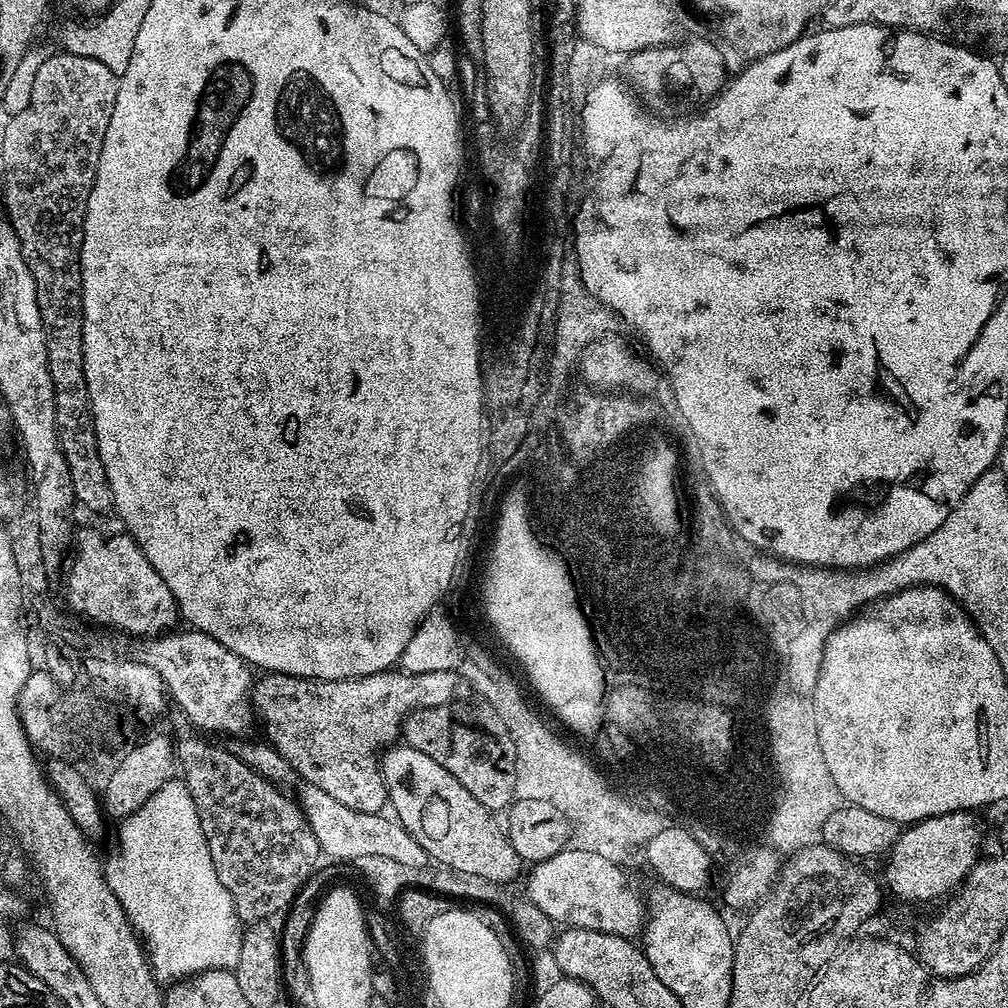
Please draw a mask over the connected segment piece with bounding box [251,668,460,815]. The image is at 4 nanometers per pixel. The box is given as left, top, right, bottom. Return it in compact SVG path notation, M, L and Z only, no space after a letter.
M394 668L356 679L314 680L280 673L267 673L262 678L253 683L251 705L257 719L262 720L266 728L265 737L272 747L290 762L305 783L318 786L342 806L358 813L376 815L388 804L388 791L379 766L381 752L399 739L404 721L410 713L421 708L440 708L443 700L450 698L460 688L459 680L452 674L410 678L407 672Z

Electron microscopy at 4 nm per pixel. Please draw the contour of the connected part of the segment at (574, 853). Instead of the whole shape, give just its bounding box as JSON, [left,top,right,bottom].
[526,847,646,938]

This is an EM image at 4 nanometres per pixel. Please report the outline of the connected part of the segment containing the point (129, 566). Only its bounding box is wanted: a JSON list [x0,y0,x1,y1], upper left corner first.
[64,528,178,638]

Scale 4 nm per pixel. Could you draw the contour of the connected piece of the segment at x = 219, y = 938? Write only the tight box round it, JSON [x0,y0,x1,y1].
[103,779,244,982]

